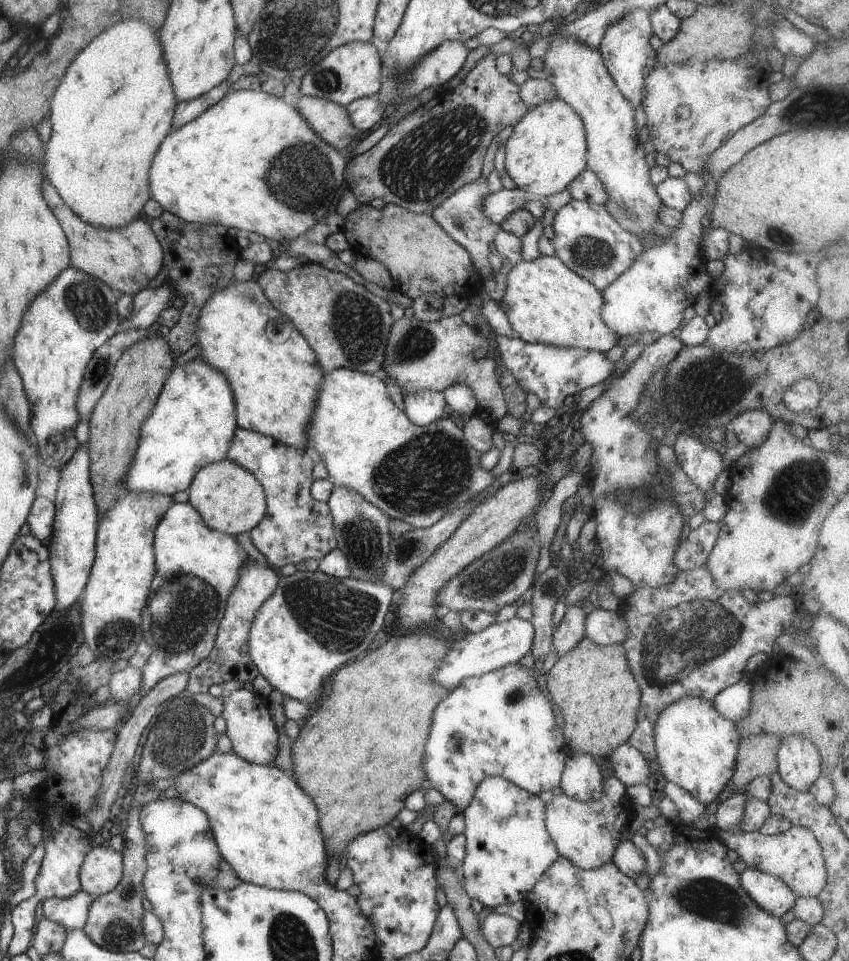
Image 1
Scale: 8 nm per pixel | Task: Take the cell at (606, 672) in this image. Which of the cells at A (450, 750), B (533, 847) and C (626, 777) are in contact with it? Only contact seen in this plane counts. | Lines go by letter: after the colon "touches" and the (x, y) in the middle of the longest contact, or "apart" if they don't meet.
A: touches (563, 740)
B: apart
C: touches (615, 746)

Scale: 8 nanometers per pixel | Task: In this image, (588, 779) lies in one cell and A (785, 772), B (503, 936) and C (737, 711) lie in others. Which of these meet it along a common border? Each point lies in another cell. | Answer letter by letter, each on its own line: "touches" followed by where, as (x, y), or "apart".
A: apart
B: apart
C: apart

